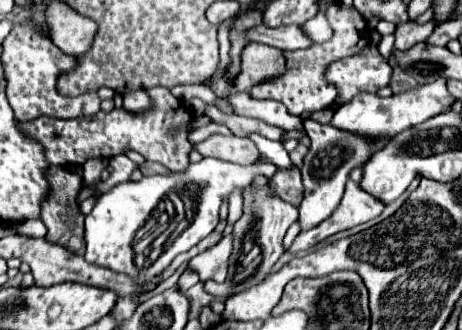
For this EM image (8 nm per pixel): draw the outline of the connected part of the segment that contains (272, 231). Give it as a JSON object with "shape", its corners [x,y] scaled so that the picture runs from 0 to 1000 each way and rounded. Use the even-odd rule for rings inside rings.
{"shape":[[[582,555],[561,567],[561,573],[552,573],[548,561],[530,567],[526,573],[526,652],[504,688],[504,767],[496,779],[496,791],[500,791],[496,797],[496,833],[491,833],[491,852],[470,864],[470,882],[457,888],[457,894],[496,900],[504,888],[517,888],[517,882],[569,852],[582,833],[582,815],[608,779],[608,767],[613,767],[608,724],[617,718],[626,682],[634,682],[639,670],[643,670],[643,627],[613,609],[600,585],[591,585]],[[548,742],[569,755],[569,767],[565,767],[565,785],[552,809],[535,809],[539,803],[535,773],[539,773]]]}

